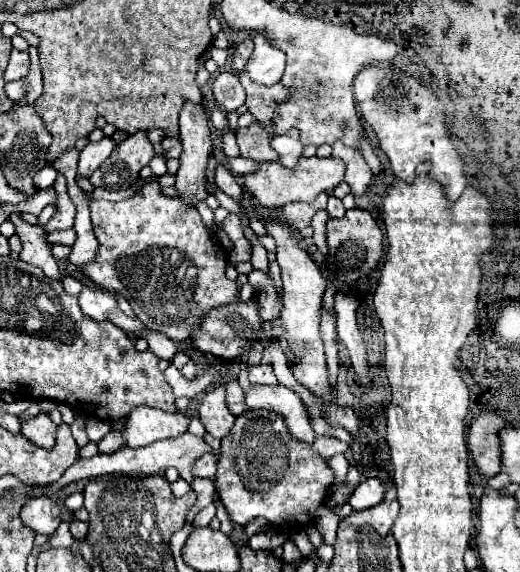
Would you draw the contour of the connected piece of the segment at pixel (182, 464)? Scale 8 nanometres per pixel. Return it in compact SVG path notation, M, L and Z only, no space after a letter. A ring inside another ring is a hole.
M184 433L182 437L178 439L168 439L168 441L156 441L148 447L138 447L138 449L120 449L112 455L96 455L96 457L90 457L90 459L78 459L62 477L60 481L52 483L52 485L46 485L44 489L40 489L38 493L34 493L34 497L38 495L52 495L56 493L58 489L70 485L72 481L80 481L80 479L96 479L96 477L102 477L102 475L110 475L110 473L124 473L124 475L158 475L158 471L166 471L168 467L174 467L180 477L192 485L194 481L194 475L192 475L192 461L196 461L196 457L202 457L204 453L212 453L212 447L202 439L202 437L196 437L192 433Z

